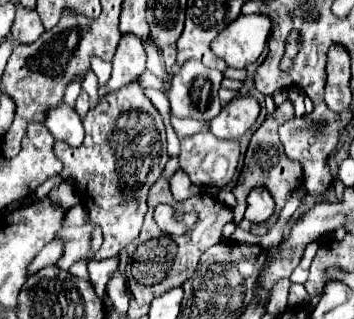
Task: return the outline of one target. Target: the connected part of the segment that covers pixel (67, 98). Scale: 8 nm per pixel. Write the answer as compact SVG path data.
M74 80L67 85L65 95L63 98L65 103L75 103L76 102L81 92L82 82L83 80Z

